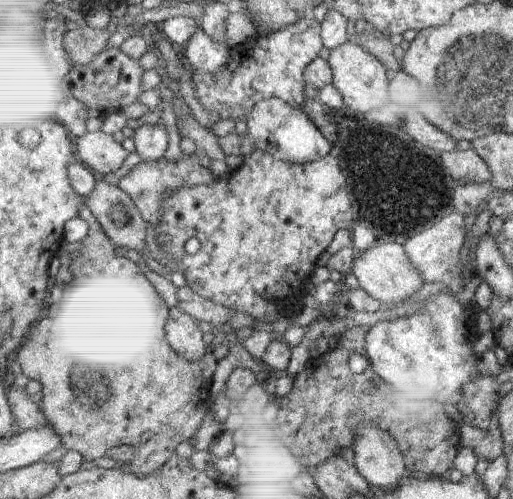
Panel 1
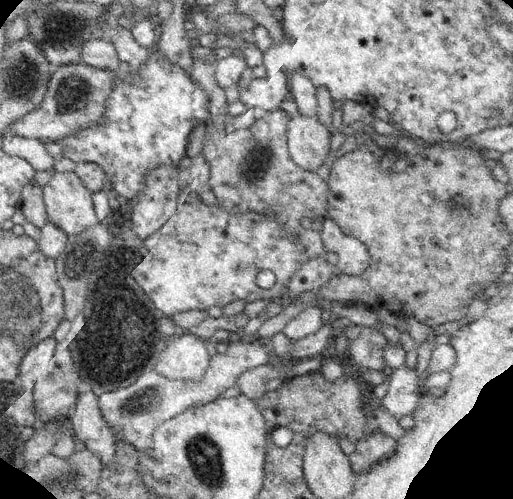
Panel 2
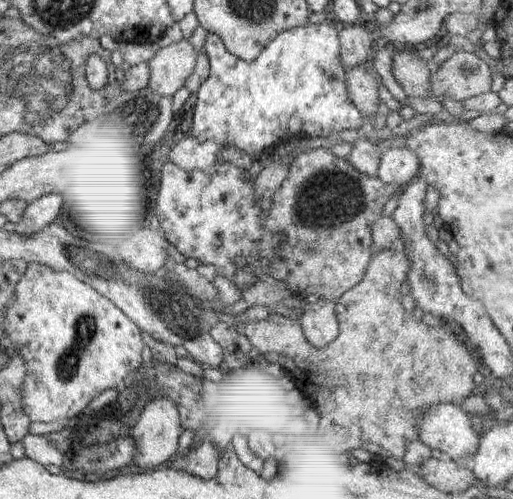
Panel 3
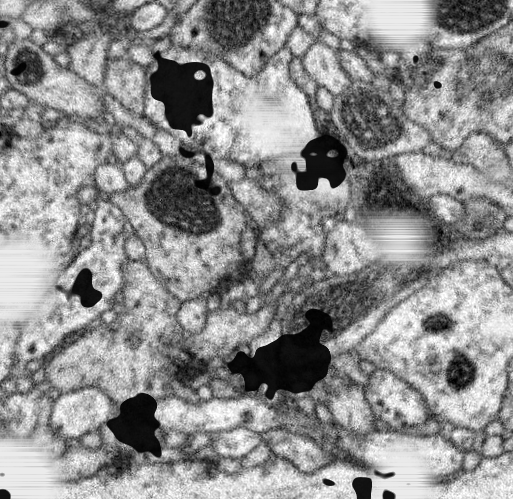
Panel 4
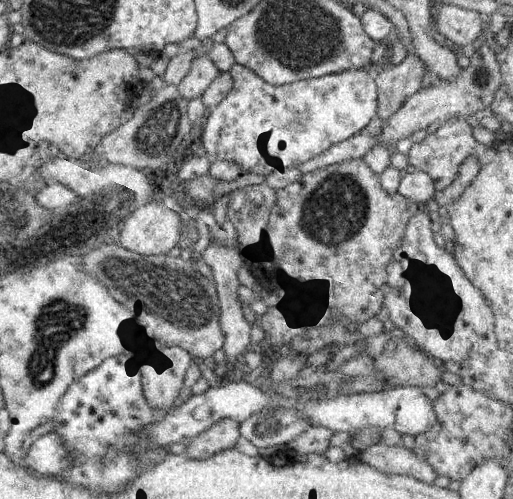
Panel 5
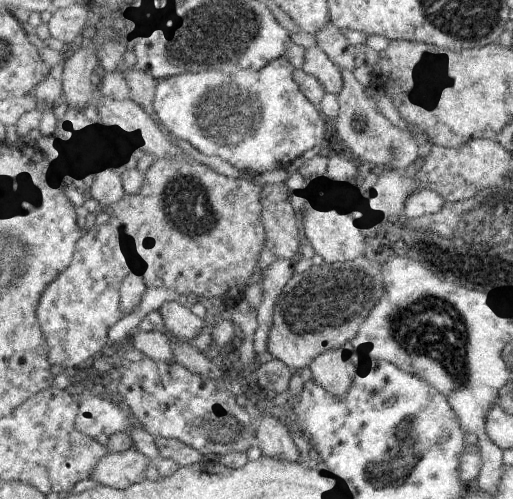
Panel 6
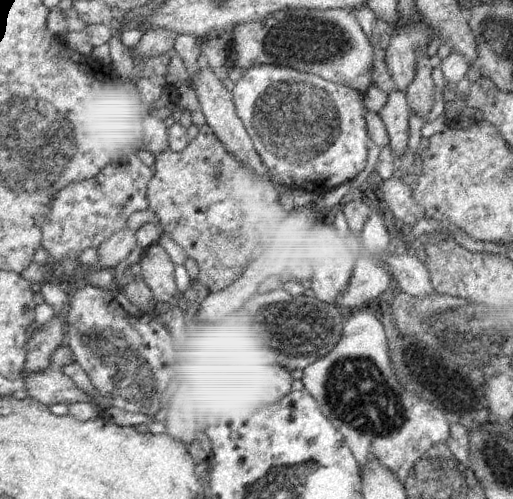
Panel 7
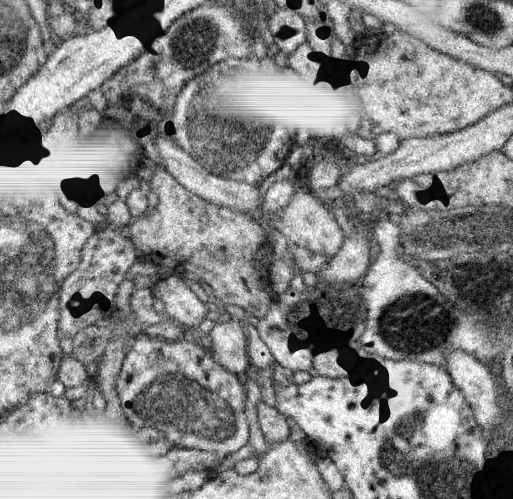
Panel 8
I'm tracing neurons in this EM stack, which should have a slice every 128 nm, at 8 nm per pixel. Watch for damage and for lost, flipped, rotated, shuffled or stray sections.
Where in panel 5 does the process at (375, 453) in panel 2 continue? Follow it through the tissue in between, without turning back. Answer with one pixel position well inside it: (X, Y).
(222, 435)

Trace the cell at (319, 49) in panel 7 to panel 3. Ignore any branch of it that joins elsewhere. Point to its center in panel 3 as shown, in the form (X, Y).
(248, 14)

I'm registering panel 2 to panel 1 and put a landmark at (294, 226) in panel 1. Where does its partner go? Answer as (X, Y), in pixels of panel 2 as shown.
(204, 276)

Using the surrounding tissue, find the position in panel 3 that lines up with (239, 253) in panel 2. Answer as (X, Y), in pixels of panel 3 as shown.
(248, 248)

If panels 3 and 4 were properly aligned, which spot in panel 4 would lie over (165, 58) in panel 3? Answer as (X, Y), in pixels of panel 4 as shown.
(339, 57)

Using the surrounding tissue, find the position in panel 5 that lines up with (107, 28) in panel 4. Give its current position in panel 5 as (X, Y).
(406, 37)

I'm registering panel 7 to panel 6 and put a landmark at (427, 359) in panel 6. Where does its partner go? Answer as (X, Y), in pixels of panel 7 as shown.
(354, 427)

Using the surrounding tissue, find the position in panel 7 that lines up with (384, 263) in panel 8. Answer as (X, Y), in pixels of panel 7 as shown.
(365, 315)

